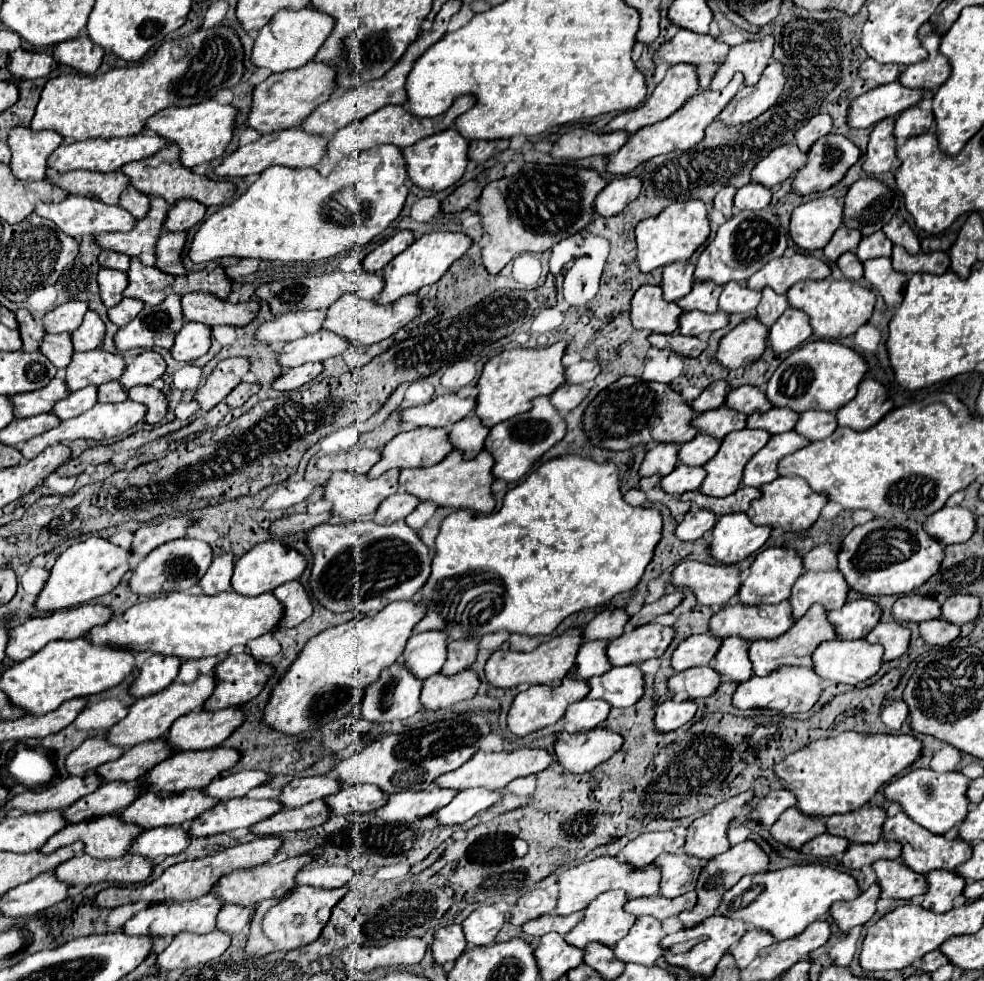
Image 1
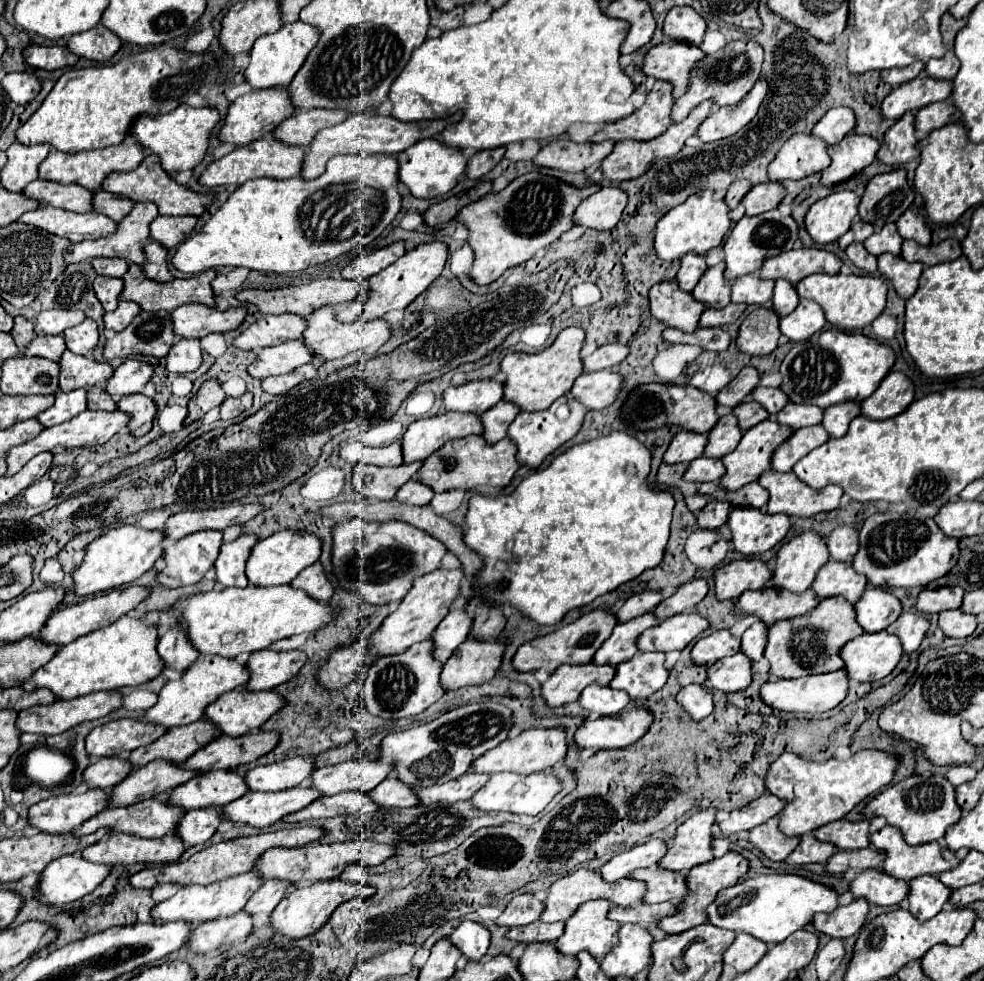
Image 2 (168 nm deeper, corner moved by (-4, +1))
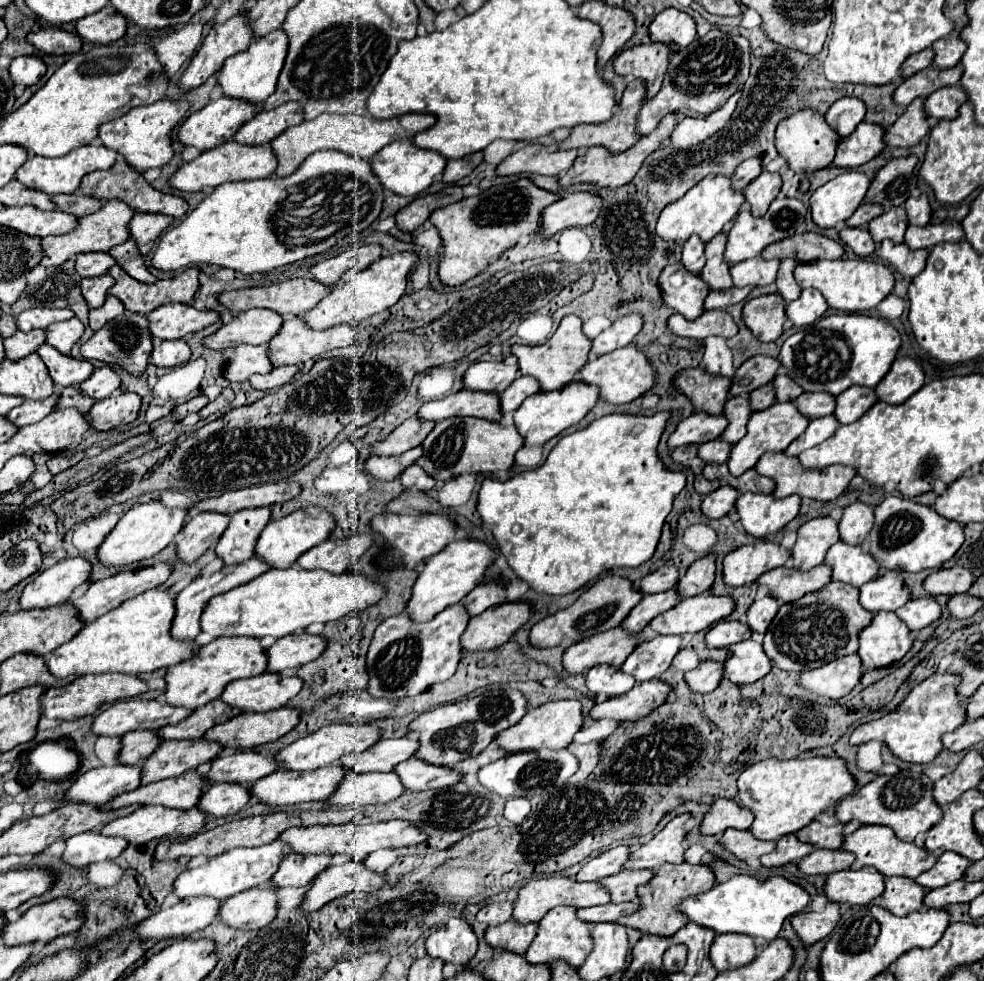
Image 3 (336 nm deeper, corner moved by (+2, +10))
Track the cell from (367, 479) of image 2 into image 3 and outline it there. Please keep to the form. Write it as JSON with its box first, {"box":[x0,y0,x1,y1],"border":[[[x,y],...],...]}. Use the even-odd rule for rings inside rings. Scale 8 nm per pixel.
{"box":[365,446,423,480],"border":[[[417,446],[397,456],[369,456],[365,462],[365,468],[377,480],[393,480],[393,478],[399,478],[399,474],[407,466],[411,466],[421,454],[423,454],[423,448]]]}

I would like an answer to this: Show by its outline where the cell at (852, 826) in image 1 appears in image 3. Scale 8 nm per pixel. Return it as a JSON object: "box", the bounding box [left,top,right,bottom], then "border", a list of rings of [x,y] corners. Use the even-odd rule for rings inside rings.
{"box":[795,822,843,850],"border":[[[813,822],[813,824],[807,824],[805,828],[797,830],[795,836],[799,842],[807,842],[807,844],[813,844],[817,848],[833,848],[837,850],[841,844],[843,844],[843,824],[833,824],[833,826],[825,826],[821,822]]]}

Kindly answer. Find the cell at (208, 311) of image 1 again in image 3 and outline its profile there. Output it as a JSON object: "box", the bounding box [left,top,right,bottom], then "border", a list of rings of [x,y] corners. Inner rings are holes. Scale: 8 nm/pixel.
{"box":[147,304,219,340],"border":[[[165,304],[147,314],[149,334],[159,340],[177,340],[199,332],[219,318],[217,312],[201,312],[185,304]]]}

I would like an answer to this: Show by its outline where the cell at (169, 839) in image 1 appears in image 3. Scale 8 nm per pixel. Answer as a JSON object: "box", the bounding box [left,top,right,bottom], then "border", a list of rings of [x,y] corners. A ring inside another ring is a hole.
{"box":[197,784,251,818],"border":[[[213,784],[199,800],[197,808],[201,808],[209,818],[225,818],[229,814],[237,814],[251,798],[249,784]]]}

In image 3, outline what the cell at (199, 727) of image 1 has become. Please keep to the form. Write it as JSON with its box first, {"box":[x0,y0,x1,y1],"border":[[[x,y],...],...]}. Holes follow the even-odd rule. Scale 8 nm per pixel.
{"box":[221,672,303,712],"border":[[[263,672],[253,678],[231,682],[221,700],[229,706],[237,706],[243,712],[267,712],[285,706],[299,694],[303,680],[299,676],[283,676],[275,672]]]}

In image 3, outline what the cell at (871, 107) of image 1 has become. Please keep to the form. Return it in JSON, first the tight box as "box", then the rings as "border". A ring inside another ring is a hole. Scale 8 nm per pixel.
{"box":[893,64,963,106],"border":[[[957,64],[955,68],[949,68],[949,70],[929,66],[929,68],[921,70],[917,76],[911,76],[903,84],[899,84],[893,94],[893,100],[897,100],[897,104],[901,104],[901,106],[909,106],[915,98],[921,98],[921,96],[927,98],[933,90],[957,84],[961,80],[961,76],[963,76],[961,64]]]}

